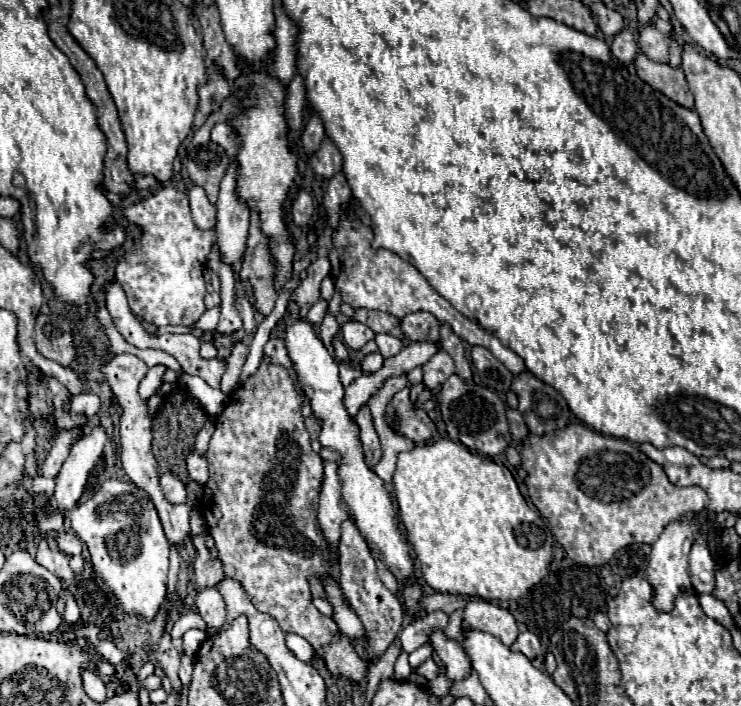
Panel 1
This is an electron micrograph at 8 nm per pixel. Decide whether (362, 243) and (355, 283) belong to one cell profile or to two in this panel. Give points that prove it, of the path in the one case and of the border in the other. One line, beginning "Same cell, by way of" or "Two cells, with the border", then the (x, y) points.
Same cell, by way of (364, 264)

